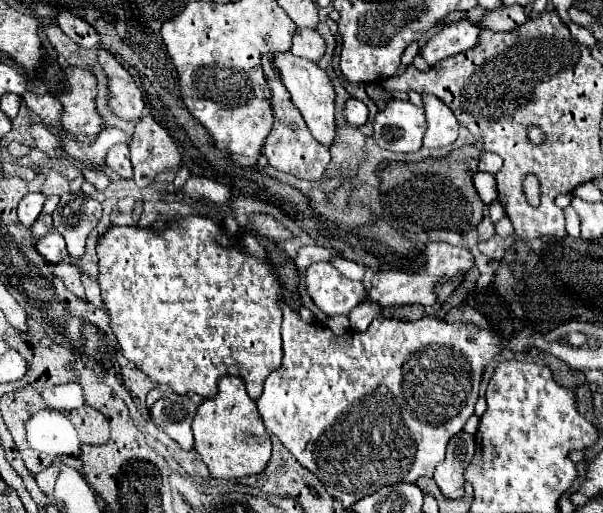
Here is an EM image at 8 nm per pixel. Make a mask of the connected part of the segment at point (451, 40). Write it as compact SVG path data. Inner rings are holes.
M456 19L450 21L438 31L422 49L422 57L428 61L428 65L436 65L442 59L452 57L454 53L464 53L472 49L482 33L482 27L476 21L468 19Z

